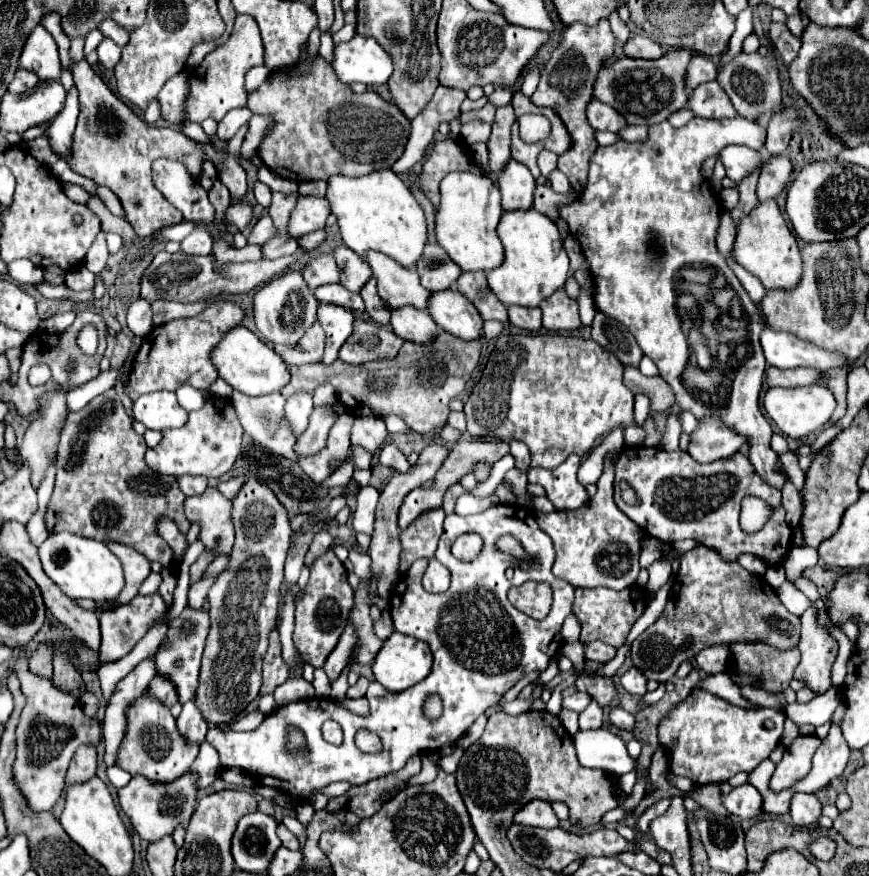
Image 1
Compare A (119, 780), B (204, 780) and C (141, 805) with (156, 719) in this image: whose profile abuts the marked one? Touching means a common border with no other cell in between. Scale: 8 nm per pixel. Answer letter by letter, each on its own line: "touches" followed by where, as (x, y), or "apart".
A: touches (124, 769)
B: touches (195, 758)
C: touches (161, 782)

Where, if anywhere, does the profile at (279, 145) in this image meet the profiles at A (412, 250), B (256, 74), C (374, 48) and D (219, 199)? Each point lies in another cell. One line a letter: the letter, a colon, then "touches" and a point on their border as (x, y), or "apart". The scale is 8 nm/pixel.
A: touches (358, 175)
B: touches (261, 84)
C: touches (337, 76)
D: apart

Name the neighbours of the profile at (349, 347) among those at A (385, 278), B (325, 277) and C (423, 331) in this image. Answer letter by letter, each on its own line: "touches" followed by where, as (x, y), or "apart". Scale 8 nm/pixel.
A: apart
B: apart
C: touches (395, 333)

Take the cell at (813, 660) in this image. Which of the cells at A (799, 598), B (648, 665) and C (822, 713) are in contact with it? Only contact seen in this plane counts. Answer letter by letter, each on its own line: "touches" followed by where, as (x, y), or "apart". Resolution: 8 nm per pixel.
A: touches (807, 609)
B: touches (799, 632)
C: touches (826, 691)

